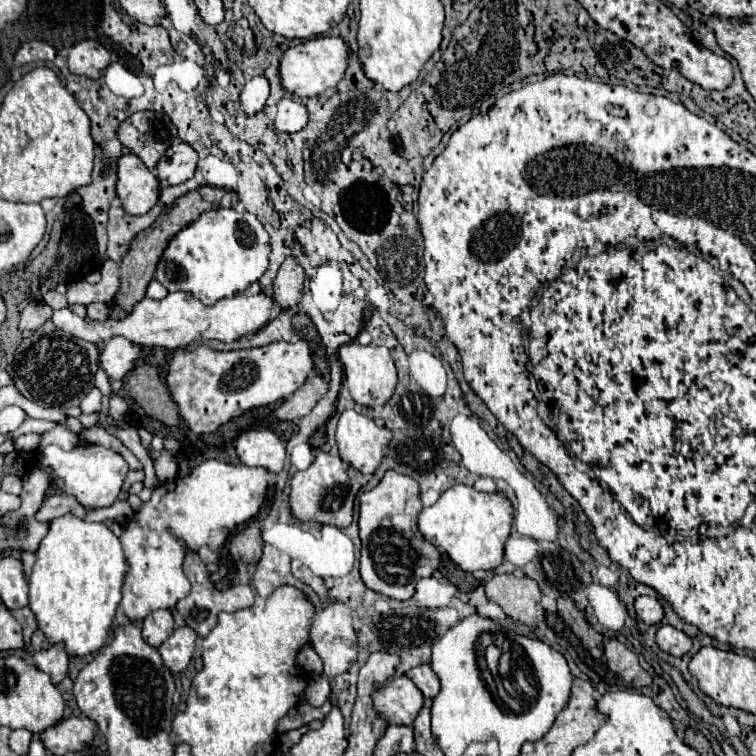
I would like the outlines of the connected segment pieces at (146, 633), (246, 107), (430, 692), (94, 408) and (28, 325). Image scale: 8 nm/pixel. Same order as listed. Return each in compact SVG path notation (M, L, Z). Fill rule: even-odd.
M159 609L153 611L141 625L143 629L143 639L153 645L159 647L173 631L175 631L175 623L173 623L173 615L169 609Z
M253 77L249 79L241 93L239 93L239 105L247 117L257 115L269 97L269 81L265 77Z
M429 665L413 667L405 675L417 685L417 689L423 693L423 697L433 699L439 693L439 679L437 679L437 675L433 673L433 669Z
M97 387L91 389L87 393L87 397L81 401L79 409L81 409L81 413L97 413L97 411L101 411L101 391Z
M29 301L21 313L19 329L38 329L47 319L51 317L51 307L45 303Z

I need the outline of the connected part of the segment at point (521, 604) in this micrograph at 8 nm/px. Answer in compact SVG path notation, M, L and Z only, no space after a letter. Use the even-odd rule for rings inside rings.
M495 575L485 583L485 595L497 603L513 621L535 627L545 619L545 611L539 603L539 585L529 577Z

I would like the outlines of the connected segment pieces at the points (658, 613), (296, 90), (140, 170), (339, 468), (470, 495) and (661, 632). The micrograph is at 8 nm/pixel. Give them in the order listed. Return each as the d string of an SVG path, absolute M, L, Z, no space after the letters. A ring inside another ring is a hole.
M637 597L635 613L637 613L637 619L641 619L647 625L661 623L661 619L663 619L663 607L655 597Z
M329 35L315 37L301 45L289 47L279 61L279 75L283 89L303 99L303 97L315 97L325 89L337 87L347 69L347 51L349 51L347 43L341 37L329 37Z
M125 153L117 163L117 197L129 215L145 215L159 201L159 181L137 155Z
M321 451L305 471L297 471L291 477L291 491L289 491L291 515L303 523L315 521L321 525L335 525L339 529L345 529L353 521L353 503L359 489L365 483L367 479L363 473L343 463L337 455L329 455Z
M455 485L441 493L439 501L419 513L421 535L467 573L477 569L491 571L501 565L505 541L511 533L513 507L499 493L479 493L467 485Z
M661 625L655 633L655 639L657 639L657 645L661 651L675 655L675 657L685 655L691 649L691 639L683 631L679 631L671 625Z

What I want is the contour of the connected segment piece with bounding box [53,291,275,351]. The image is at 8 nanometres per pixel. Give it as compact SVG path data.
M169 293L165 299L155 301L155 299L143 299L141 303L135 305L135 309L123 319L105 319L105 321L85 321L79 315L75 315L71 309L59 309L53 313L53 323L61 329L67 331L73 337L91 341L91 343L105 343L107 339L121 335L137 345L147 345L147 347L163 347L169 351L183 349L191 343L197 341L223 341L223 343L233 343L241 339L247 333L259 331L269 323L269 319L275 313L275 301L267 297L265 293L253 293L253 295L235 295L217 301L215 305L207 307L199 303L195 297L189 293Z

